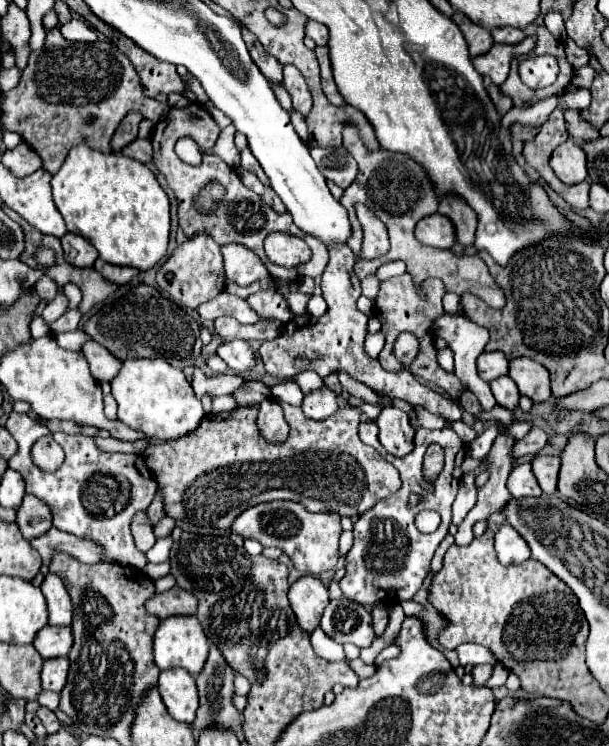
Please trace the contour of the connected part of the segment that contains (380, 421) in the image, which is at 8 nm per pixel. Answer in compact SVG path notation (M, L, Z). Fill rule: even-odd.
M383 407L375 423L379 427L379 441L387 449L387 453L403 457L413 449L415 429L411 427L405 411L395 407Z

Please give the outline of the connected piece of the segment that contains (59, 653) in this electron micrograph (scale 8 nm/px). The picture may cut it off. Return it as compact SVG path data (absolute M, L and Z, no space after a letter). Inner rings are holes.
M47 625L39 631L39 635L35 637L35 649L39 651L41 657L45 659L55 659L55 657L63 657L71 651L71 627L53 627Z

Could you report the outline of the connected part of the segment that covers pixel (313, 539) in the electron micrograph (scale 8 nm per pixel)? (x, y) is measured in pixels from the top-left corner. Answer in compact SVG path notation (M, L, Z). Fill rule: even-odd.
M269 501L263 505L255 505L245 509L231 525L231 533L241 535L243 539L257 539L263 547L279 547L283 549L295 569L305 575L319 575L325 571L333 571L337 563L337 547L341 535L339 515L335 513L311 513L303 505L293 501Z

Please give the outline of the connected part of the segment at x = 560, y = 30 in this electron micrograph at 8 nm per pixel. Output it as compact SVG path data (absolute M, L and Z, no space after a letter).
M550 11L545 15L544 24L547 29L558 39L565 41L568 36L565 29L565 24L560 13Z

